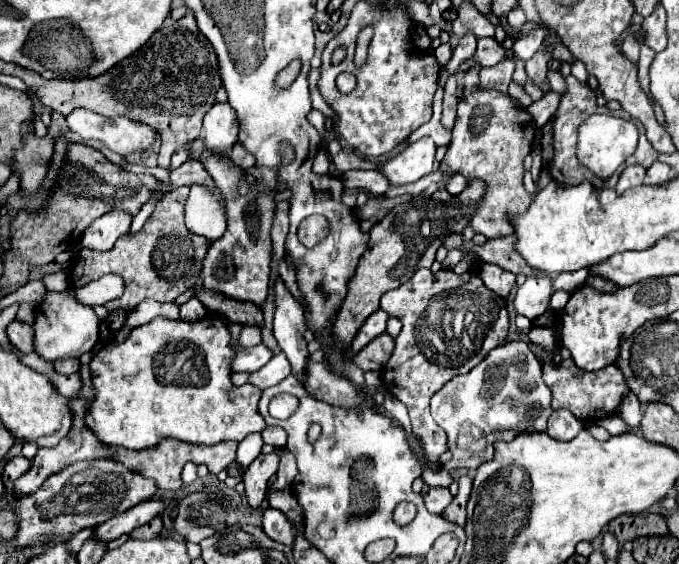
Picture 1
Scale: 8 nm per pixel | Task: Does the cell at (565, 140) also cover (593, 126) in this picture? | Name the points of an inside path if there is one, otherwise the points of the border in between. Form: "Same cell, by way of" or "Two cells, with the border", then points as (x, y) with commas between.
Two cells, with the border (604, 111), (589, 116), (579, 126), (576, 155), (577, 160), (598, 179), (608, 180), (612, 176)

